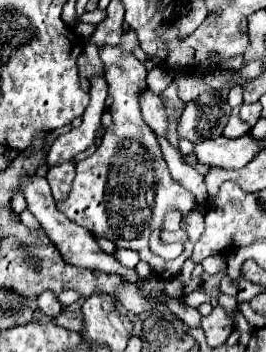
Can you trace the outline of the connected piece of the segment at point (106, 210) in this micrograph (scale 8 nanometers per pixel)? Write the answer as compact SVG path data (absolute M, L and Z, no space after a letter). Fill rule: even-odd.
M121 45L99 47L99 59L109 83L109 95L113 97L113 127L105 131L97 151L89 159L77 163L77 177L67 201L59 207L59 211L65 213L73 223L87 227L95 237L105 237L117 247L137 251L139 257L147 261L161 279L169 279L177 275L183 261L191 257L193 245L185 243L183 253L175 261L163 261L149 249L149 235L155 229L163 229L163 217L169 211L193 209L195 197L171 179L155 133L141 117L137 93L147 87L145 65L131 53L123 53Z

